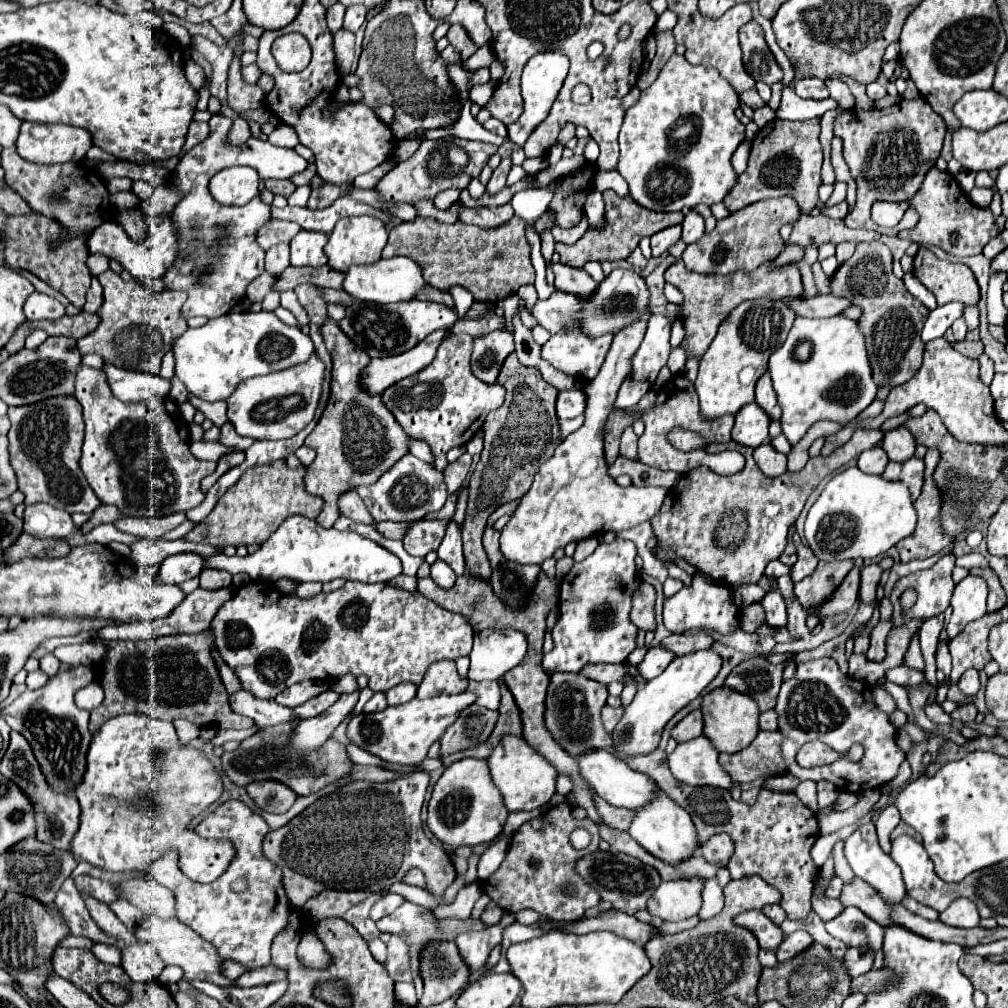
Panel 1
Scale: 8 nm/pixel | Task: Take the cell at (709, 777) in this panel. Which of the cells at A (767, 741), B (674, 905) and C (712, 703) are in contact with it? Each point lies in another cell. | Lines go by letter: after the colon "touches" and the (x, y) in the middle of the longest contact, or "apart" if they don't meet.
A: touches (724, 769)
B: apart
C: touches (711, 742)

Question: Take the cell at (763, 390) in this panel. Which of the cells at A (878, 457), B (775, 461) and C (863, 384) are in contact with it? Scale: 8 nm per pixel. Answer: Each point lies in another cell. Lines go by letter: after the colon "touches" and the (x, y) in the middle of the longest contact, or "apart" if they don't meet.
A: apart
B: apart
C: touches (776, 394)

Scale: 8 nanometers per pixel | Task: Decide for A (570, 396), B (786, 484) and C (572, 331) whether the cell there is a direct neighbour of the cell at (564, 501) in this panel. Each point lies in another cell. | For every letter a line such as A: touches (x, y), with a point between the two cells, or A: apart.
A: touches (585, 399)
B: touches (660, 506)
C: touches (603, 361)

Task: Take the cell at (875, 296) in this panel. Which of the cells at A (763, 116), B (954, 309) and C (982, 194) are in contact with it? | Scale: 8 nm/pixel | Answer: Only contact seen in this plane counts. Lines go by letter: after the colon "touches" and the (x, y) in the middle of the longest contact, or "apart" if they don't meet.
A: apart
B: touches (922, 328)
C: apart

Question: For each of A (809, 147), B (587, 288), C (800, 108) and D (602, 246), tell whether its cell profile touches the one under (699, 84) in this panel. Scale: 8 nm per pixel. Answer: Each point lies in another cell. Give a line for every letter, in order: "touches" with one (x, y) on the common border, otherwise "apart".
A: touches (731, 189)
B: apart
C: apart
D: touches (651, 209)

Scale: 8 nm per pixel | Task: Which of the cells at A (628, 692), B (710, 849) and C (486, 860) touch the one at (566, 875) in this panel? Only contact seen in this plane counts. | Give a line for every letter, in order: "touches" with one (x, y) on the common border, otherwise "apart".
A: apart
B: apart
C: touches (500, 862)

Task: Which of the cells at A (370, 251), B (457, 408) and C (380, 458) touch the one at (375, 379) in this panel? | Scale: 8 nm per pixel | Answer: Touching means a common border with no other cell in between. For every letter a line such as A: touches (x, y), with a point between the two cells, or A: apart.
A: apart
B: touches (417, 371)
C: touches (363, 385)

